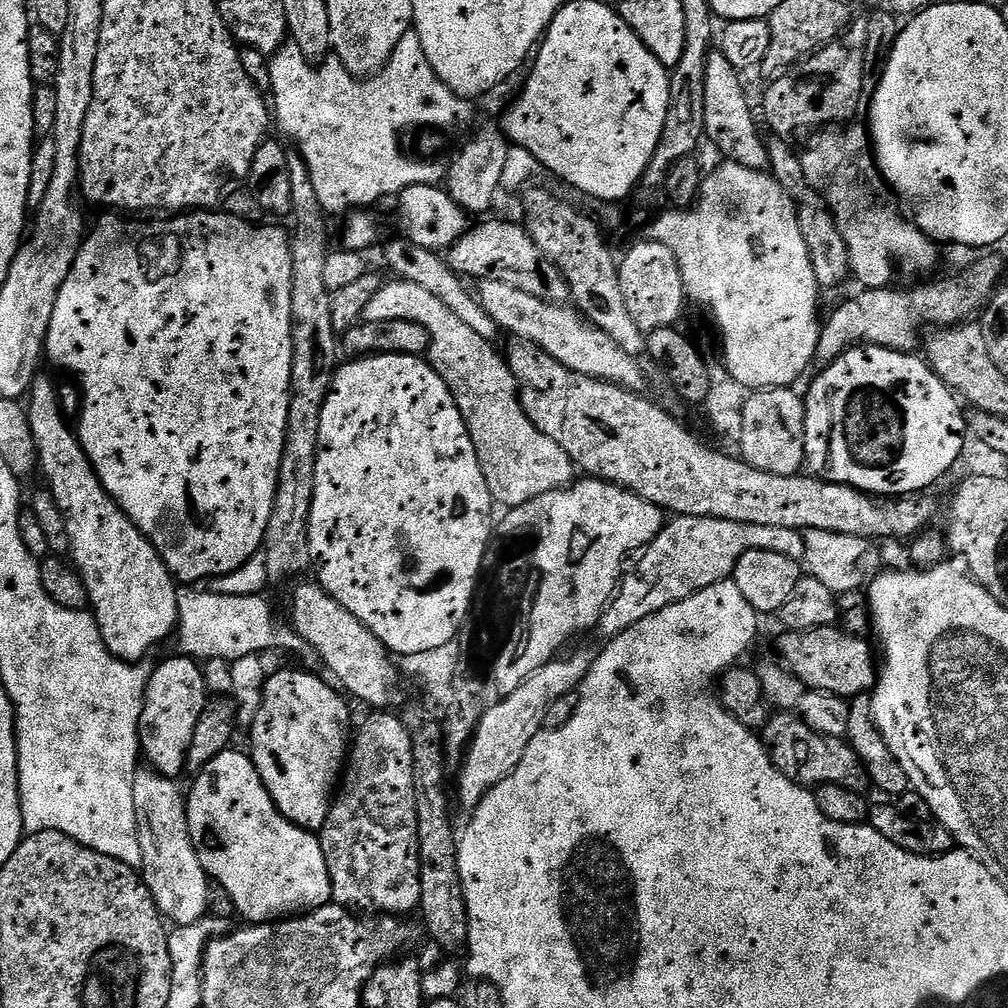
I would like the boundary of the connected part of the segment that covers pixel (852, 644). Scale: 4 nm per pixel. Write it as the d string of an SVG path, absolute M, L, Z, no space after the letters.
M839 626L830 628L815 628L809 632L785 631L780 640L782 663L793 676L797 676L804 683L805 689L813 692L833 692L845 698L862 696L871 693L876 687L878 679L878 660L872 657L872 648L862 636L851 636Z

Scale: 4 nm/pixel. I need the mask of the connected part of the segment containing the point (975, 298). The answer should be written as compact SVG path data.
M984 254L977 264L972 264L961 276L940 280L937 284L926 284L912 293L899 292L896 286L886 288L865 288L857 291L857 296L844 300L823 321L815 363L827 366L840 355L861 344L877 344L879 348L889 348L895 352L909 354L921 347L920 331L923 328L942 329L959 326L971 321L972 316L981 311L1000 287L1004 276L1004 260L1000 256Z

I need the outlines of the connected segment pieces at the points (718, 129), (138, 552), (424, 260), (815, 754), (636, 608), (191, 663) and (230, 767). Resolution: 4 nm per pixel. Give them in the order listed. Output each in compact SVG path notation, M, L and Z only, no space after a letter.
M713 50L706 58L706 118L704 119L704 135L706 137L707 143L712 143L713 146L716 147L722 155L724 155L723 159L725 161L737 164L738 166L746 166L750 170L762 172L768 168L768 145L766 143L765 137L760 137L761 125L758 123L758 120L758 125L756 125L756 120L754 117L752 117L752 108L750 105L748 105L748 96L746 93L744 93L743 86L740 85L740 76L742 76L741 69L730 66L730 61L727 60L726 54L722 54L719 50Z
M45 374L37 375L32 383L32 390L26 400L28 421L36 439L38 468L48 479L47 491L58 502L66 518L66 530L70 534L72 550L71 563L80 573L82 582L88 591L88 602L96 617L96 625L100 627L106 646L120 660L129 662L143 661L143 656L155 644L160 644L168 635L177 631L180 623L180 593L177 581L166 562L158 554L158 550L134 526L132 519L120 509L118 502L102 486L90 458L80 445L79 435L64 421L64 412L60 409L60 400L56 397L56 388L52 380Z
M399 239L390 241L384 248L384 260L388 263L389 270L392 271L391 275L402 280L409 280L422 286L425 290L430 290L430 294L434 294L434 298L439 298L446 306L450 306L451 312L458 314L458 318L462 318L462 322L466 322L466 326L470 326L470 330L475 330L481 338L493 342L499 341L502 330L498 326L498 322L494 322L494 318L490 318L490 314L484 312L484 307L480 305L473 289L471 292L467 288L469 285L450 267L447 259L439 252L431 252L418 246L413 240Z
M782 711L769 715L762 730L762 739L764 749L768 751L768 757L772 759L776 769L786 774L786 778L796 784L803 784L809 790L815 790L822 784L833 784L863 793L864 787L869 787L868 771L864 769L864 763L847 739L818 734L810 730L810 726L806 726L799 715Z
M697 516L669 519L663 530L639 553L636 569L621 579L615 596L600 617L598 632L604 638L622 634L642 622L642 618L650 618L650 614L682 602L698 594L698 590L706 590L706 586L729 579L738 558L750 550L770 550L800 562L804 559L804 538L795 528L750 526L746 522Z
M176 654L173 660L164 660L156 669L153 667L144 691L144 709L140 719L140 751L143 759L163 776L179 777L179 772L183 773L188 763L194 726L198 726L198 718L203 714L208 703L210 703L210 693L204 681L203 667L191 655Z
M229 750L218 754L204 771L195 777L192 792L187 793L188 833L205 872L230 894L237 913L252 924L300 918L333 903L330 870L317 833L290 823L270 798L251 755Z

